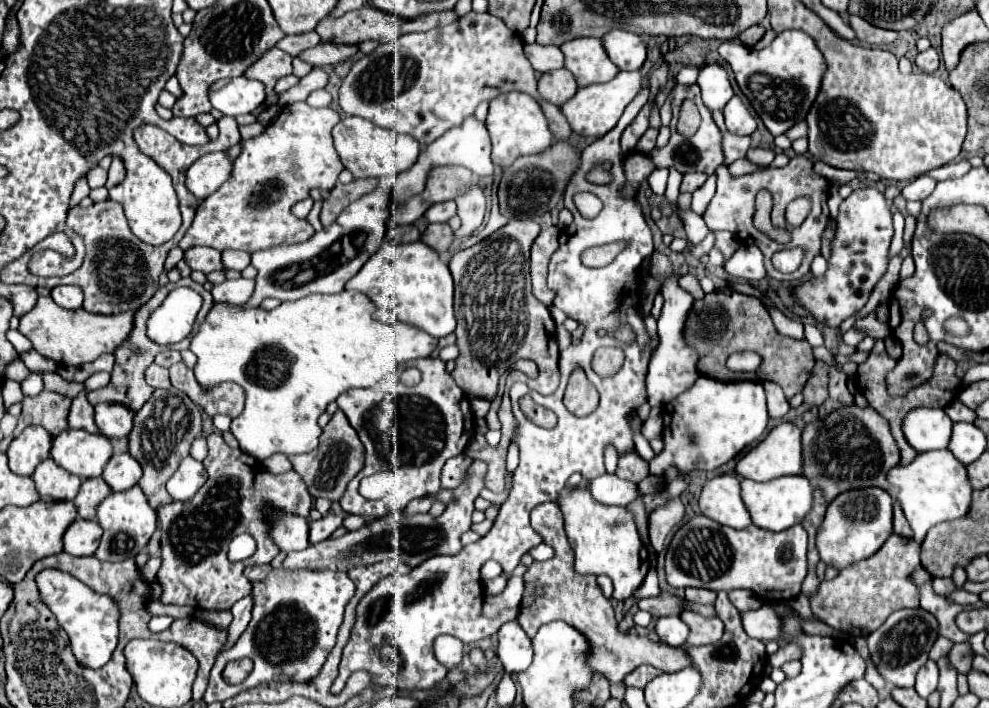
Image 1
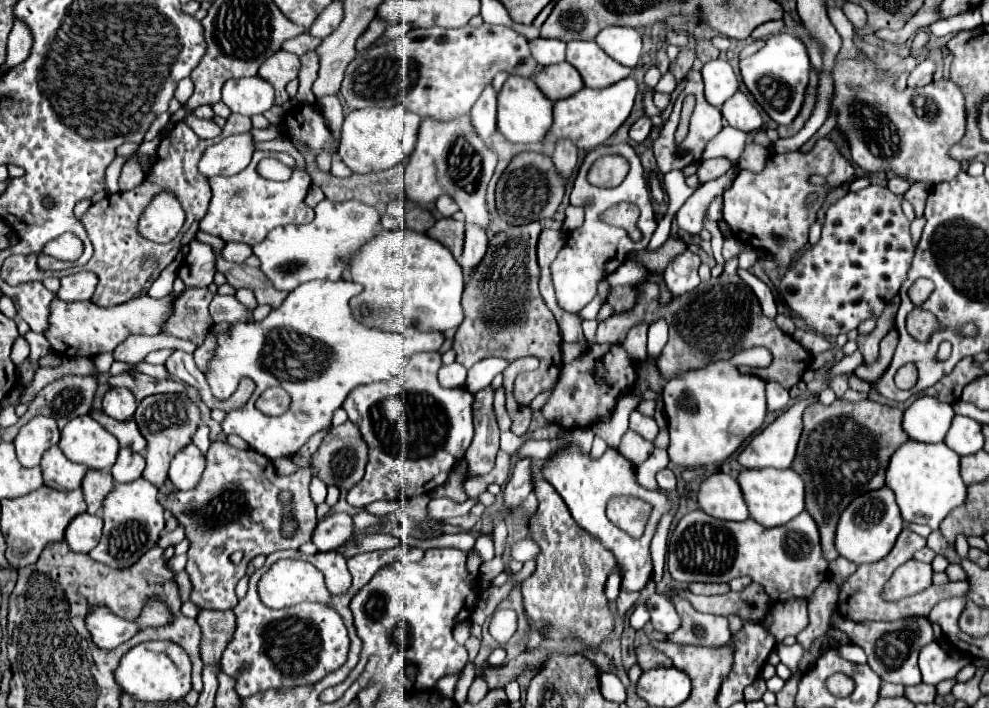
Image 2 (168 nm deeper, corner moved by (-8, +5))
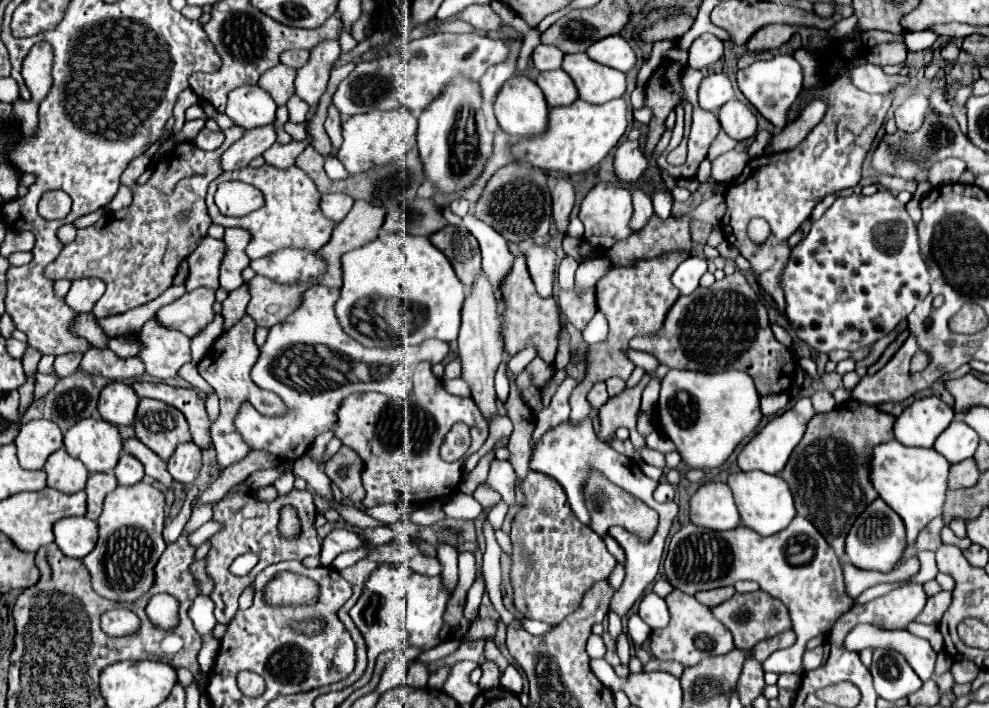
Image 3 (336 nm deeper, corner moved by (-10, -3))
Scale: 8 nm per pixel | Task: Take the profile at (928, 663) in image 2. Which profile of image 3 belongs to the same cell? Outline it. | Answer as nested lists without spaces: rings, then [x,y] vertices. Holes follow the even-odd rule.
[[[872,627],[872,635],[868,639],[868,647],[882,647],[898,651],[906,657],[910,667],[916,671],[916,675],[922,681],[928,681],[934,671],[936,651],[930,647],[930,643],[922,637],[912,635],[910,631],[880,631]]]

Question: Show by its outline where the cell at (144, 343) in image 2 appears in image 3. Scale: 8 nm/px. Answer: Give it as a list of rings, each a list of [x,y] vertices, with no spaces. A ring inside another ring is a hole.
[[[114,337],[108,347],[118,355],[118,357],[136,357],[140,345],[136,337]]]

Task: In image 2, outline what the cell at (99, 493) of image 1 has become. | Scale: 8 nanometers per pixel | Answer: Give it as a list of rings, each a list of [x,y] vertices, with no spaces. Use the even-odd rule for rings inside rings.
[[[88,471],[84,481],[82,481],[82,491],[84,491],[84,499],[88,503],[88,513],[96,515],[102,509],[102,503],[106,499],[106,495],[112,491],[114,487],[114,479],[110,475],[110,471]]]

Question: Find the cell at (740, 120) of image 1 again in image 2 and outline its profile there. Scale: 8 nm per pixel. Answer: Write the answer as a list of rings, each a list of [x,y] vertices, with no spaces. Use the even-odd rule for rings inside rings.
[[[736,91],[722,107],[724,119],[740,131],[758,131],[762,127],[762,117],[756,104],[742,91]]]

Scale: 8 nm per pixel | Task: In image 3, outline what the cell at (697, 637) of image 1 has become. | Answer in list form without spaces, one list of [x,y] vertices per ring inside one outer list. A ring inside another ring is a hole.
[[[674,589],[666,597],[666,603],[670,611],[670,623],[664,629],[652,631],[650,637],[650,651],[656,659],[678,661],[684,667],[692,667],[710,655],[724,655],[734,649],[732,633],[712,615],[712,611],[706,605],[700,605],[692,595]]]

